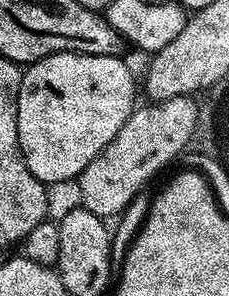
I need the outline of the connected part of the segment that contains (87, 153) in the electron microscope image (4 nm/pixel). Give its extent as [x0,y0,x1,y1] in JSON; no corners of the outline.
[18,53,138,186]

